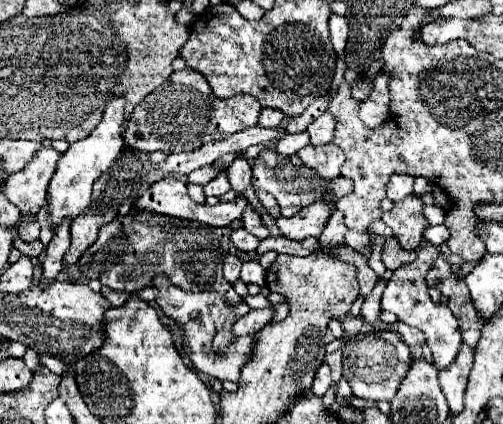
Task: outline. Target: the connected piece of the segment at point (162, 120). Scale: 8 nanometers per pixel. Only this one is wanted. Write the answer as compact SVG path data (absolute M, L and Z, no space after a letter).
M184 69L172 73L164 85L156 87L152 93L148 93L148 97L144 97L144 101L136 105L130 125L124 133L124 141L128 147L144 153L162 151L170 155L192 151L208 141L218 141L254 127L258 123L260 109L262 105L256 101L256 97L248 95L218 99L200 73Z

